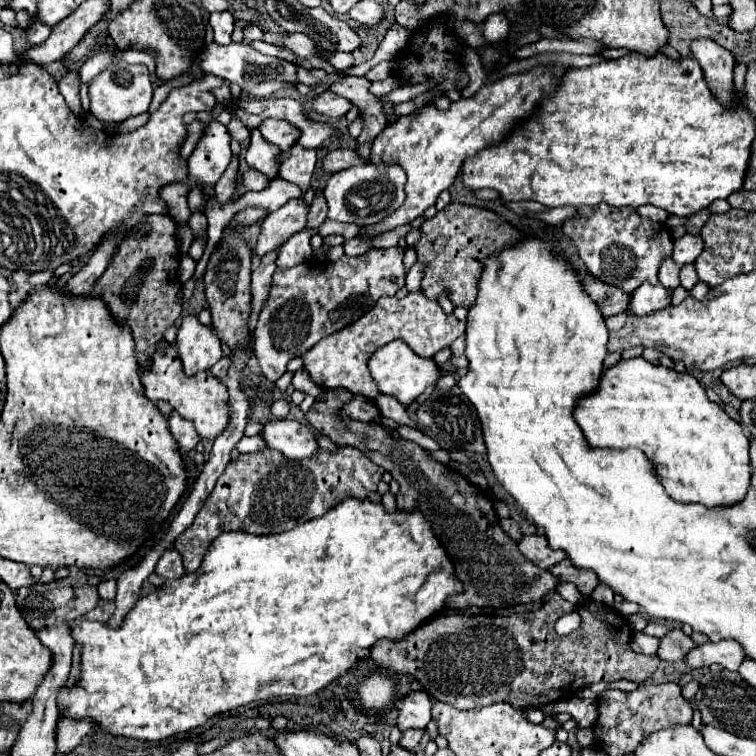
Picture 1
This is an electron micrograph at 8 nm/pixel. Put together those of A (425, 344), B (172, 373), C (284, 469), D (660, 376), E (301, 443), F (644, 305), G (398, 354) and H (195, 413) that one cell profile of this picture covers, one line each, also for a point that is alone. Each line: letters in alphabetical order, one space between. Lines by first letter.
A
B H
C
D
E
F
G

